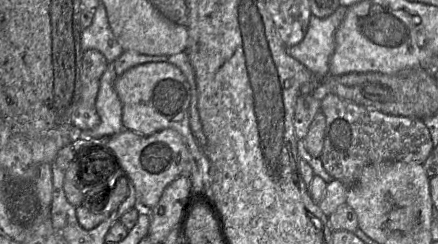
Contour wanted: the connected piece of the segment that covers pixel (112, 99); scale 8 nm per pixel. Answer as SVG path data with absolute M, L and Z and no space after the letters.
M107 62L107 68L100 79L99 91L95 101L95 108L100 117L100 122L92 129L79 131L78 138L111 137L124 129L122 104L114 89L116 77L113 63Z

